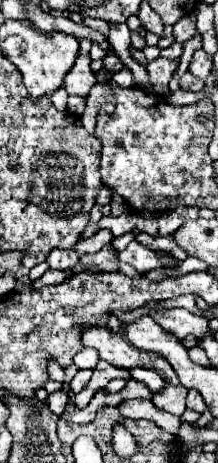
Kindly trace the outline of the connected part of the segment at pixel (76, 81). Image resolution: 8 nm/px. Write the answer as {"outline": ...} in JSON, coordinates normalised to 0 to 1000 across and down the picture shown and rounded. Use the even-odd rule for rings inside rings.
{"outline":[[[362,117],[349,127],[321,158],[303,162],[303,175],[294,175],[294,192],[312,197],[312,205],[367,205],[367,210],[404,210],[413,192],[431,188],[440,179],[440,166],[413,149],[413,119]]]}

